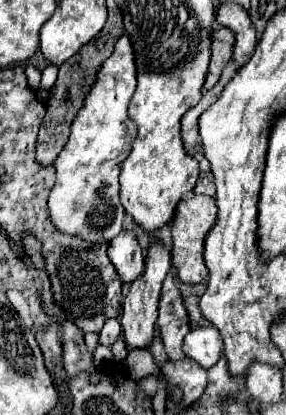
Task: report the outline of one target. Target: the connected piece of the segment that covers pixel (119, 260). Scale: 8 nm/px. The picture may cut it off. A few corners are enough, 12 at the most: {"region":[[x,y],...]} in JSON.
{"region":[[133,230],[107,252],[123,284],[143,274],[145,258]]}

